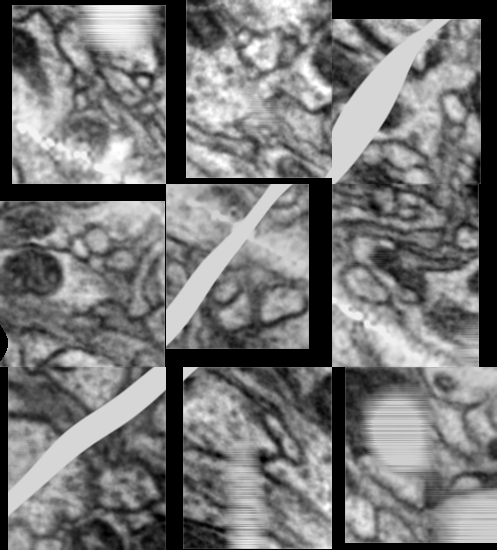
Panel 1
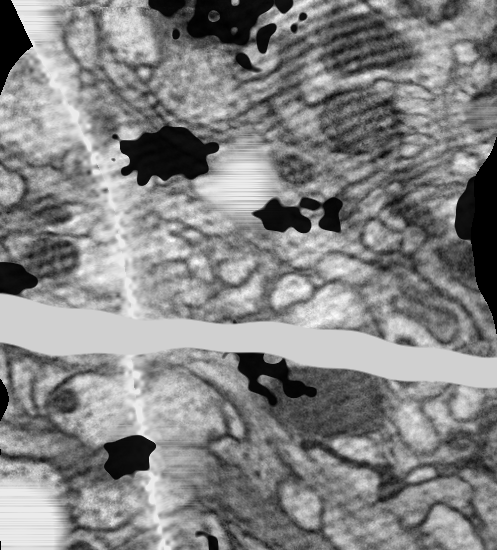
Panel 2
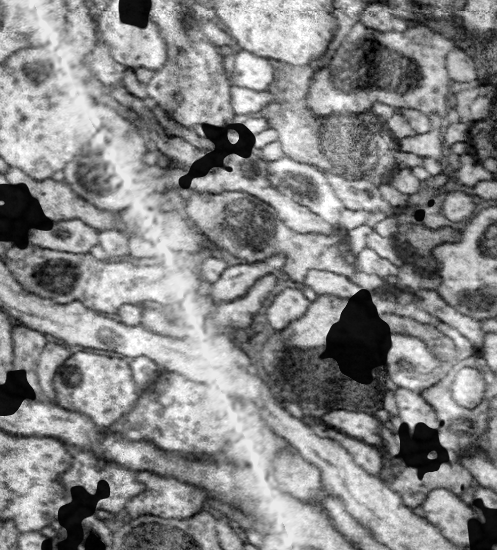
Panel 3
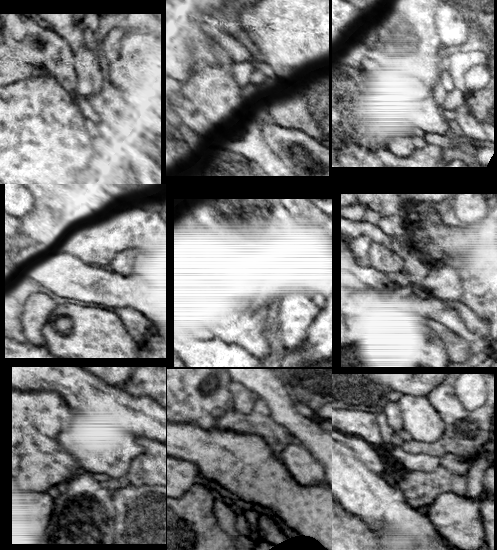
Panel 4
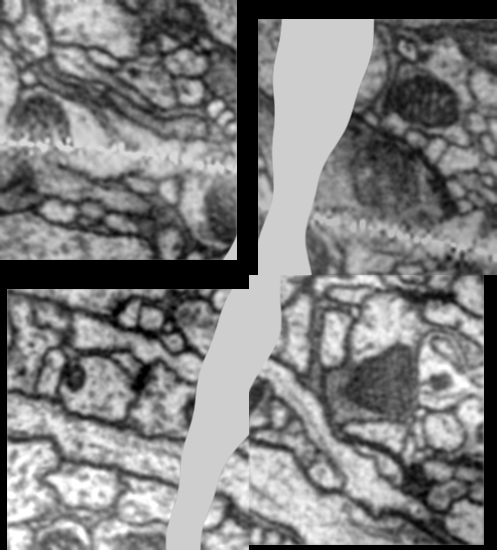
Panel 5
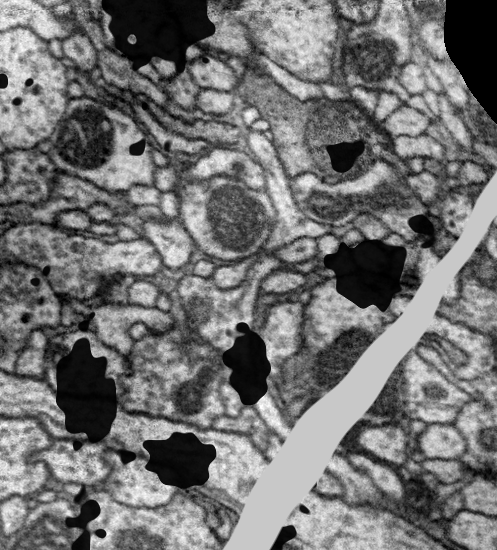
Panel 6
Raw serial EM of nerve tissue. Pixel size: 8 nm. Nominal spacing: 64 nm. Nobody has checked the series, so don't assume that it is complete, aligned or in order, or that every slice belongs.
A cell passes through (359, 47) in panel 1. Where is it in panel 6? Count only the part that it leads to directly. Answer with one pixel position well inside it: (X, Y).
(347, 8)

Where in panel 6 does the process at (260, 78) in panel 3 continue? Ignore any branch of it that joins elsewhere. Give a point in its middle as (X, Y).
(209, 72)

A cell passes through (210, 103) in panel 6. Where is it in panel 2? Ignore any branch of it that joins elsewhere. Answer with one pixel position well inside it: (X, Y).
(365, 46)

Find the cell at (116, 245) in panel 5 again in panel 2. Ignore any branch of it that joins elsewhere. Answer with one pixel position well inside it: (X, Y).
(52, 260)

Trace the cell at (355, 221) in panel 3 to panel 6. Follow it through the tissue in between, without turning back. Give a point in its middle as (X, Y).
(291, 224)

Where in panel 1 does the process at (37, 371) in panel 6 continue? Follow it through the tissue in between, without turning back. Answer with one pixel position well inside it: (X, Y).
(36, 346)

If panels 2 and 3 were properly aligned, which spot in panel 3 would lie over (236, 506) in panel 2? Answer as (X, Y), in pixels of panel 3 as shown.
(249, 505)

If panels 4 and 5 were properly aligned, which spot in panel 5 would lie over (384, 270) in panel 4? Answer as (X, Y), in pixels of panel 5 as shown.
(410, 284)

